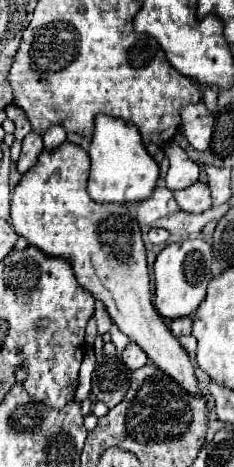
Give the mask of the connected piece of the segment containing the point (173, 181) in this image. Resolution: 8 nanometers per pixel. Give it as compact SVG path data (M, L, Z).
M167 143L165 155L169 157L169 171L165 177L167 189L185 189L199 179L199 165L193 163L177 143Z

